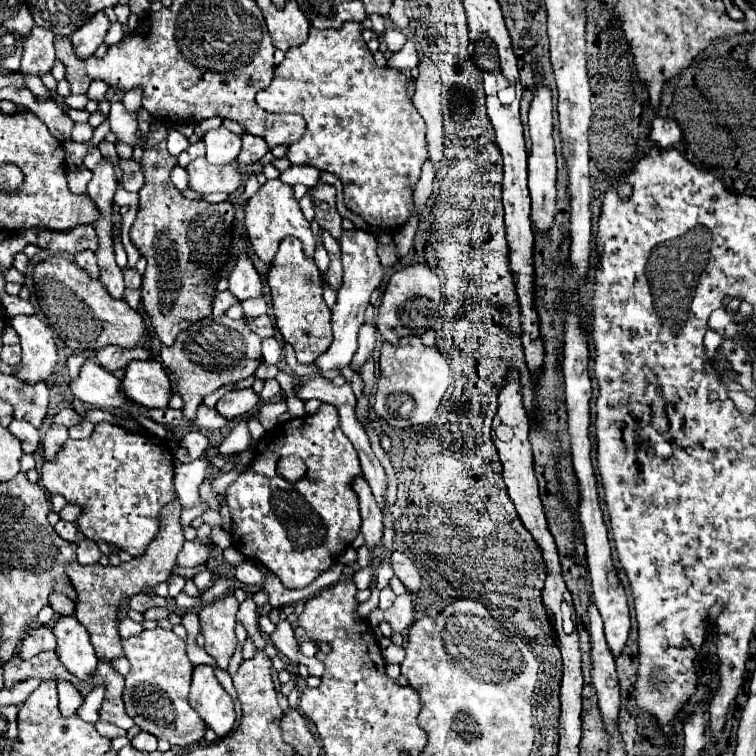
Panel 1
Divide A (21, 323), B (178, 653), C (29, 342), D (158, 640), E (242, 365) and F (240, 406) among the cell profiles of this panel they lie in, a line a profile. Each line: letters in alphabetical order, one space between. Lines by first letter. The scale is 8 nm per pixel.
A C
B D
E
F

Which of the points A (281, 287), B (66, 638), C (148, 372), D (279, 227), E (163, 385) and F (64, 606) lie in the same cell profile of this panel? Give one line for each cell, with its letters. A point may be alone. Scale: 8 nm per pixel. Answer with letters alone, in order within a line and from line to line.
A
B
C E
D
F

